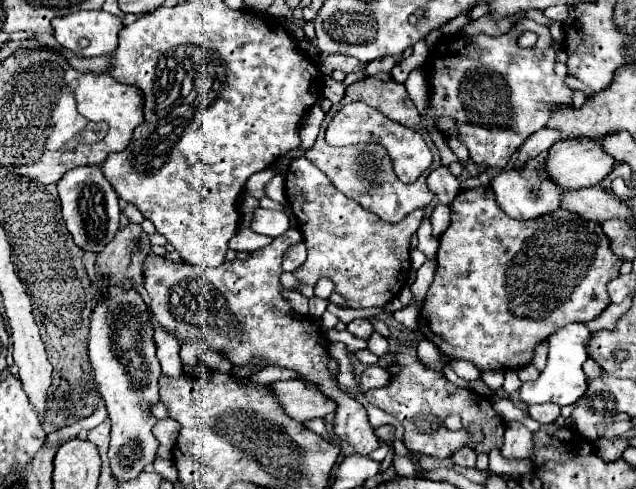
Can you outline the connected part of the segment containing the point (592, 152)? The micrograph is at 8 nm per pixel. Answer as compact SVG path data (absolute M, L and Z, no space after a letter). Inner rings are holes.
M568 138L568 140L558 140L550 150L548 150L548 160L546 160L546 168L550 178L568 190L578 190L578 188L590 188L600 184L614 168L616 160L612 160L612 156L608 156L608 152L604 152L604 148L600 148L600 142L592 140L592 138Z

